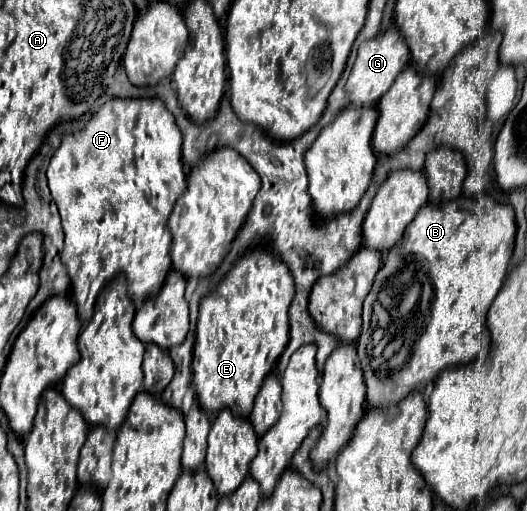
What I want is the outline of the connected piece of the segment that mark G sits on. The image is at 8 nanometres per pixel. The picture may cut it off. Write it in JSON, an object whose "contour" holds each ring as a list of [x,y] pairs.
{"contour":[[[397,27],[361,43],[357,49],[357,59],[353,63],[351,75],[347,79],[347,95],[351,99],[351,105],[377,105],[385,91],[393,85],[395,77],[409,65],[409,61],[409,47]]]}

